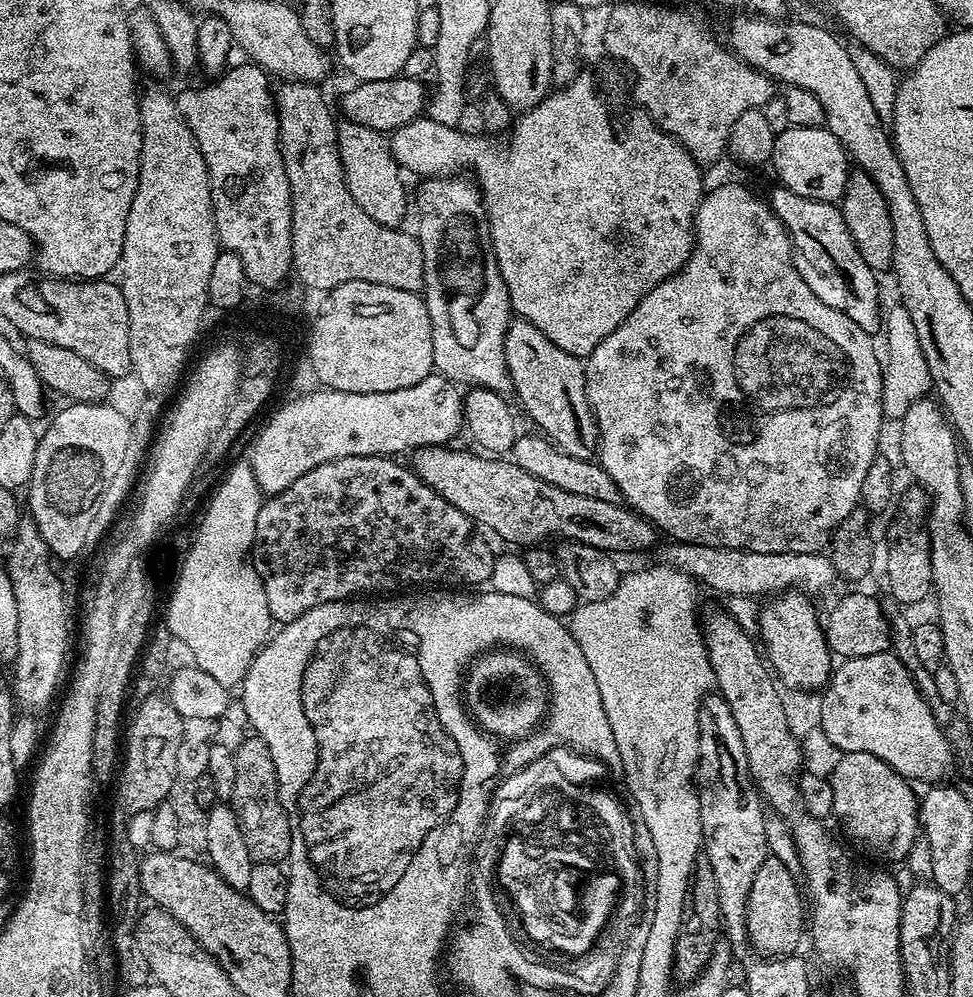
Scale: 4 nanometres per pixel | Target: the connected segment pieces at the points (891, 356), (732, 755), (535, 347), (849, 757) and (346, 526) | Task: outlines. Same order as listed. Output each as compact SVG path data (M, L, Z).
M894 304L885 311L882 330L886 332L886 350L884 349L882 400L883 412L887 419L903 419L906 410L918 400L927 397L932 390L929 366L922 354L921 343L918 342L917 330L913 319L904 305Z
M718 694L705 695L700 702L698 714L698 730L700 731L700 762L698 765L698 795L700 797L700 821L702 822L703 855L710 858L710 866L714 866L714 879L718 882L718 902L722 917L722 932L732 946L744 944L748 938L746 926L746 902L750 894L750 882L754 882L754 874L758 874L758 866L769 856L766 842L766 815L758 788L748 768L746 746L742 746L742 733L734 723L734 714L730 714L730 706Z
M519 318L508 322L504 349L518 408L520 403L519 411L524 411L560 451L574 458L592 460L600 447L600 431L588 401L585 361L574 354L566 354L566 350L562 350L562 346L554 346L538 326Z
M862 751L843 753L843 756L830 777L833 788L833 815L838 816L845 832L858 843L892 860L907 859L909 850L920 832L918 798L911 783L881 759Z
M355 456L354 458L338 458L330 462L322 462L322 466L314 466L314 470L306 470L302 478L298 478L286 490L269 495L261 503L256 523L256 541L252 544L252 565L256 568L256 577L262 582L262 590L266 590L266 602L270 606L273 621L287 622L296 620L306 610L314 606L334 602L335 600L351 600L361 594L396 594L401 590L412 590L415 584L432 586L437 580L440 586L472 586L483 585L491 578L494 550L479 536L477 525L462 510L458 510L446 498L438 495L433 488L423 484L411 467L399 464L399 459L387 456Z

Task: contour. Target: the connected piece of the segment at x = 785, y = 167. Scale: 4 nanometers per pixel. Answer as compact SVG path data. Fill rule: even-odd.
M826 126L790 127L776 136L770 168L776 171L776 176L780 179L777 181L794 194L818 202L836 204L844 199L844 191L850 175L850 157L838 142L838 138L834 138L834 134L830 134Z

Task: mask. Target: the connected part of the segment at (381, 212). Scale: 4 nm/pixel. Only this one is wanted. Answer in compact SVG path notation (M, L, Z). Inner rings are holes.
M344 120L337 127L336 133L346 186L350 186L354 202L358 202L358 206L362 206L362 210L366 210L366 214L370 214L374 222L384 224L387 228L403 225L404 215L410 212L410 192L408 196L404 189L405 177L392 156L389 137L378 130L370 130L370 126L362 126L349 120Z

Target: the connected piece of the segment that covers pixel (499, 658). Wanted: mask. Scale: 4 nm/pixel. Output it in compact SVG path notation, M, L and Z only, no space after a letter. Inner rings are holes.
M514 650L481 653L469 665L462 696L473 721L483 731L499 739L528 735L539 723L543 723L550 703L548 686L540 669L523 653Z

